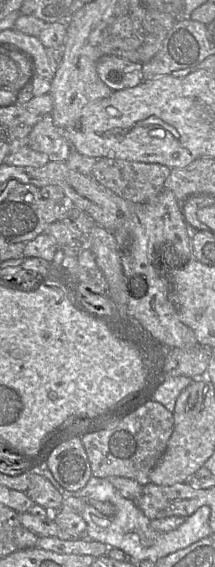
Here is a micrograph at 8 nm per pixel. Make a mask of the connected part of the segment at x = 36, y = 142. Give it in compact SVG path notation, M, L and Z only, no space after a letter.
M44 117L32 129L28 146L37 152L44 153L50 161L65 162L71 153L70 143L59 133L51 119Z

